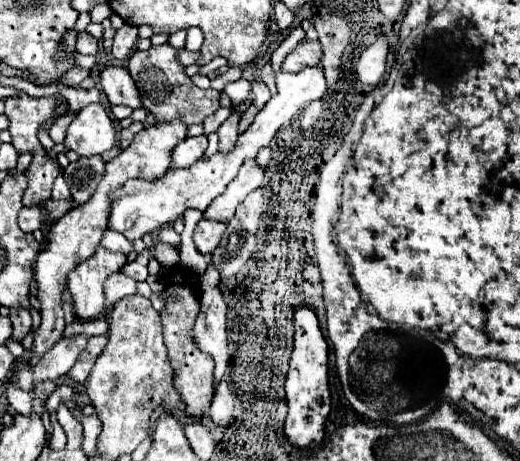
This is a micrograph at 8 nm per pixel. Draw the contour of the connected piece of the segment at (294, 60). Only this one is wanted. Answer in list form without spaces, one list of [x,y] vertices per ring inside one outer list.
[[[300,42],[294,52],[290,52],[282,64],[282,72],[300,72],[306,66],[318,66],[322,60],[320,42]]]

